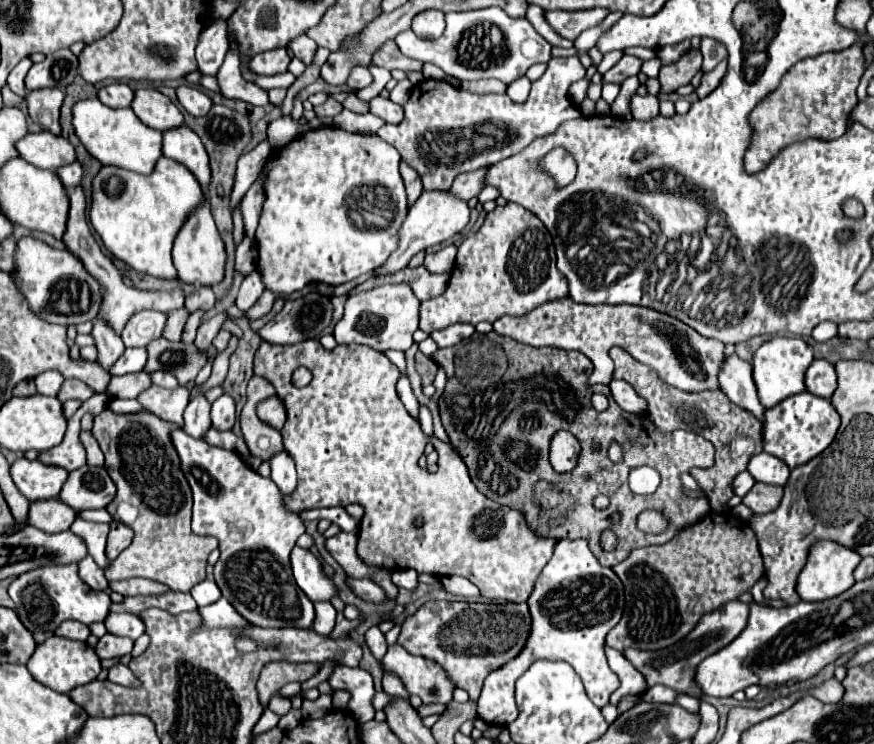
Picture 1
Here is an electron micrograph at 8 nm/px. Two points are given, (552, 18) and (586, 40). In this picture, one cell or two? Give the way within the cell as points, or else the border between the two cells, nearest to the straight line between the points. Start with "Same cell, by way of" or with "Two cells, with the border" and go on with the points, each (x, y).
Two cells, with the border (573, 41), (577, 41), (578, 36), (582, 32), (598, 26), (609, 13)

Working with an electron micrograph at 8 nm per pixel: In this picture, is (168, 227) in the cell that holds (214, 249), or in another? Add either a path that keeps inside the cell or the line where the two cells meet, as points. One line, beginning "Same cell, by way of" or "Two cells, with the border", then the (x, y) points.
Two cells, with the border (178, 279), (178, 271), (172, 260), (174, 240), (178, 237), (178, 232), (182, 230), (186, 220), (207, 201)

